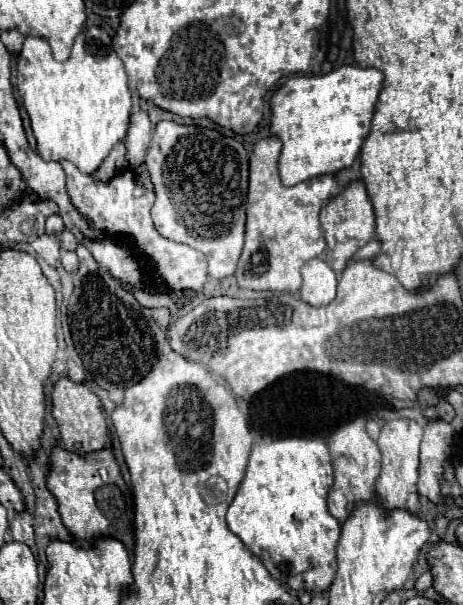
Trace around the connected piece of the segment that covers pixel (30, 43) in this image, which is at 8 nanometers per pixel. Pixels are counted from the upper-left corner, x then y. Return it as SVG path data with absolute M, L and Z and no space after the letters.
M92 26L80 32L66 62L52 58L44 38L28 36L18 54L16 83L44 160L68 160L82 174L94 174L110 150L124 140L132 106L128 76L102 28Z

